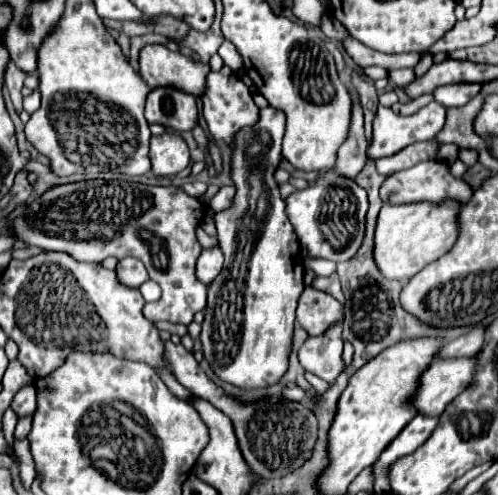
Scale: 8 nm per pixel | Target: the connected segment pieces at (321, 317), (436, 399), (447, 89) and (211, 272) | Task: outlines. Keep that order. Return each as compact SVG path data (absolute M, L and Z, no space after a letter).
M307 286L297 308L297 322L307 330L307 334L319 336L337 320L343 320L343 306L327 292Z
M475 358L435 360L421 376L417 394L413 394L413 408L419 414L441 414L445 406L463 392L473 378Z
M451 84L451 86L441 86L433 90L433 98L435 102L439 102L449 110L449 108L465 106L479 90L481 90L479 84Z
M219 246L203 248L203 252L201 252L199 260L197 260L197 278L201 282L209 284L221 272L221 266L223 266L221 248Z

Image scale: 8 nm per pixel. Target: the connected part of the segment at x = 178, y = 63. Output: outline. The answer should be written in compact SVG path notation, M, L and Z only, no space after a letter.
M147 44L139 52L139 74L151 86L173 86L193 96L205 92L209 66L181 52L171 52L161 44Z

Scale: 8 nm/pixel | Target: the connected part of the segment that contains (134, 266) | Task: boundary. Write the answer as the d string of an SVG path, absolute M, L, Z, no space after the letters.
M123 258L123 260L119 260L115 272L117 272L119 280L125 286L131 286L131 288L139 288L145 280L149 280L149 274L147 274L145 266L139 260L135 260L135 258Z

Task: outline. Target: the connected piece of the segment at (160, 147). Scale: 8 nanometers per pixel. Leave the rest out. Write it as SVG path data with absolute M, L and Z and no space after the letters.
M177 132L151 138L151 164L157 176L173 176L191 162L189 148Z

